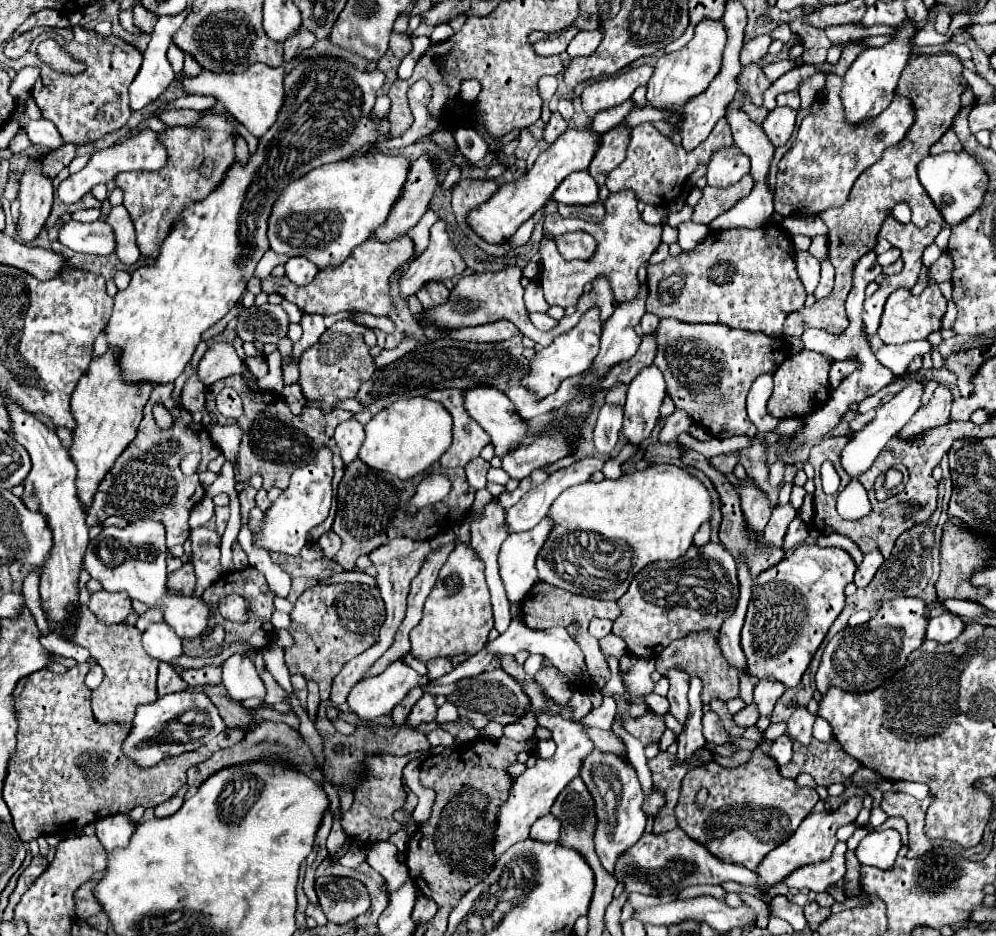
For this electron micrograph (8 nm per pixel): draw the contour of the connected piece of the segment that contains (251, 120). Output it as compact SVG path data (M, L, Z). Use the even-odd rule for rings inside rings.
M285 56L285 62L279 68L271 68L267 64L255 64L247 72L241 74L213 74L207 70L201 70L197 78L181 78L183 90L187 94L211 94L217 98L217 104L223 106L229 114L233 114L253 136L261 138L277 120L277 114L283 106L285 100L285 90L283 90L283 78L287 74L285 64L291 58Z

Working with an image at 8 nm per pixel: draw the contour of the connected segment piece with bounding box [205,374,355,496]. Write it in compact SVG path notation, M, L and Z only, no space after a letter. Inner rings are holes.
M235 374L231 378L227 378L227 380L223 379L213 384L209 388L206 398L206 407L216 415L219 424L227 425L228 423L237 423L243 428L243 440L241 440L241 448L239 448L239 468L237 468L237 474L235 474L235 480L239 484L241 482L247 482L249 476L253 476L253 474L261 474L263 480L265 480L265 490L271 490L273 486L277 486L277 488L283 490L283 488L287 488L289 476L291 476L291 472L297 466L307 464L321 446L329 446L329 448L333 448L335 451L333 462L336 469L334 470L332 487L334 496L336 496L339 482L344 474L344 464L339 451L337 451L337 446L335 446L333 432L335 432L337 424L341 424L343 420L353 418L355 416L353 412L347 412L347 410L337 408L331 414L323 414L323 412L319 412L313 406L305 406L305 410L303 410L301 416L293 416L279 394L257 392L257 396L251 398L247 394L245 382L243 382L243 378L239 374ZM228 386L235 388L237 394L241 396L241 400L243 401L243 416L239 416L237 420L227 419L226 421L215 406L214 401L217 394Z

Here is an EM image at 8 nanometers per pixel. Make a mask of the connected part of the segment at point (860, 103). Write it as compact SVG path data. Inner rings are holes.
M913 26L897 28L893 42L889 42L887 46L881 46L881 48L867 48L845 72L843 88L841 88L841 102L843 102L847 124L859 124L869 118L875 118L891 104L891 100L895 96L893 94L895 84L897 84L903 68L907 66L907 60L911 54L909 38L915 36L915 32L917 30Z

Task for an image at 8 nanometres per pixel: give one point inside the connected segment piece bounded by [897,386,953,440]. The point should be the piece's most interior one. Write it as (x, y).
(934, 414)

